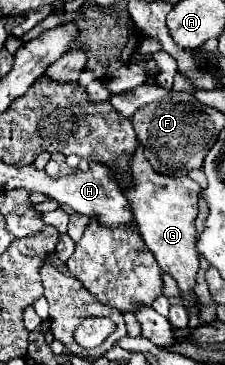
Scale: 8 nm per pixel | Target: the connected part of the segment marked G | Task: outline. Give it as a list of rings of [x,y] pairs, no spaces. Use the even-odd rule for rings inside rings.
[[[142,151],[134,153],[132,179],[136,189],[128,189],[124,195],[132,205],[132,213],[146,247],[154,253],[160,269],[172,275],[182,291],[192,291],[196,285],[196,273],[200,269],[200,255],[196,251],[198,233],[194,227],[194,219],[198,215],[198,195],[202,191],[200,185],[190,177],[170,179],[156,175]]]

